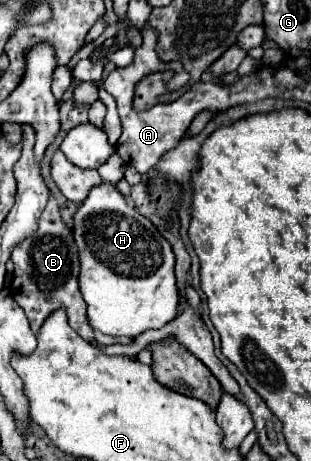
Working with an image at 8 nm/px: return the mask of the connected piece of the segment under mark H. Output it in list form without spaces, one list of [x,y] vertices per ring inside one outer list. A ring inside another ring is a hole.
[[[101,182],[91,188],[89,196],[73,214],[73,238],[79,248],[79,288],[87,302],[89,324],[107,336],[139,336],[149,328],[163,328],[177,316],[177,286],[175,286],[175,256],[169,242],[159,230],[137,212],[135,206],[111,182]]]

